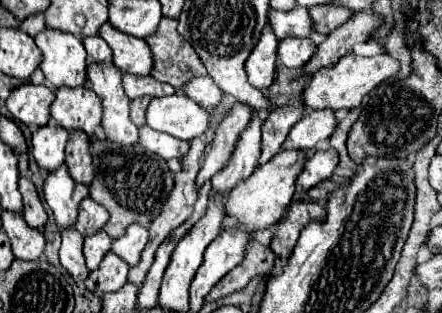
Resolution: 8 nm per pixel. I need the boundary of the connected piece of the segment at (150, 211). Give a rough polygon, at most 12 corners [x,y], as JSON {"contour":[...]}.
{"contour":[[94,140],[90,196],[110,238],[148,226],[172,192],[166,160]]}

